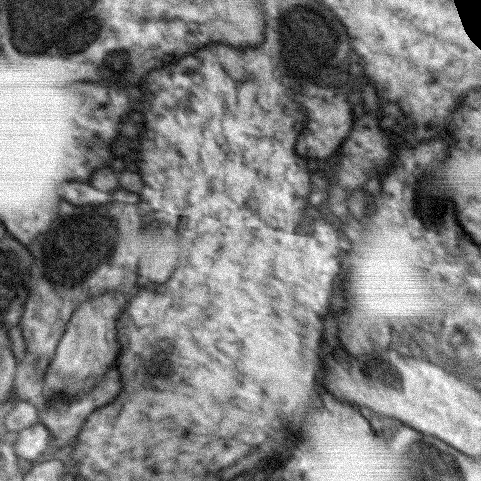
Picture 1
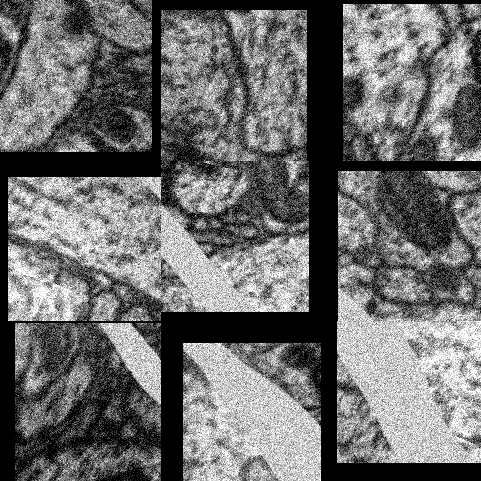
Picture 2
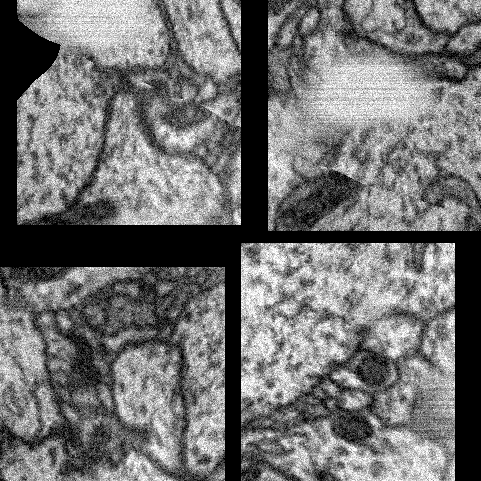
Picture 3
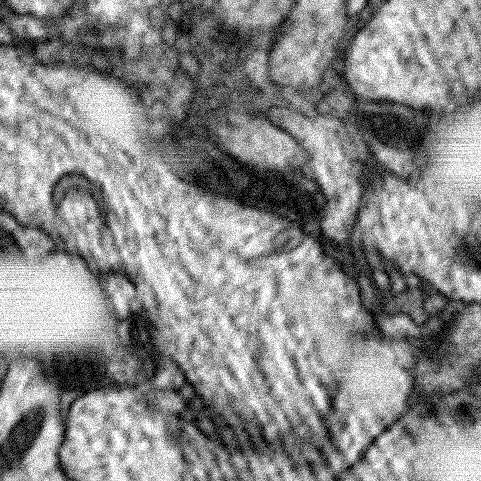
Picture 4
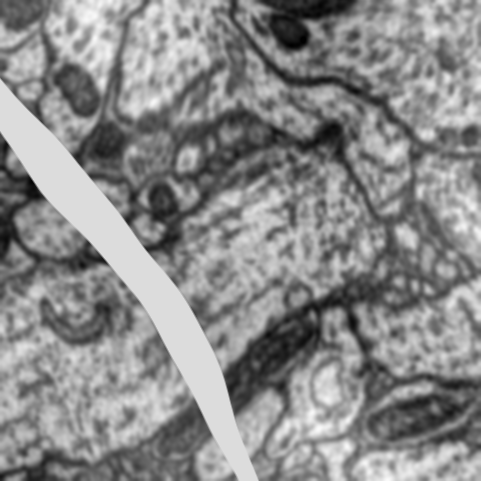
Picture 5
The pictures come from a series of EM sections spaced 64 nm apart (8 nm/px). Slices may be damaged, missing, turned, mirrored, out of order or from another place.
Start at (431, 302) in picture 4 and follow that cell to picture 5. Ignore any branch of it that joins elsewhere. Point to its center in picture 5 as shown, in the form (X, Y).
(447, 271)

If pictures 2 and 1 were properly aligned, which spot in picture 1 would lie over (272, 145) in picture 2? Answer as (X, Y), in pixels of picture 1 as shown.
(258, 18)

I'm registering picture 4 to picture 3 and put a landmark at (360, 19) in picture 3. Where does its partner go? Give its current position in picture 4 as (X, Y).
(136, 53)

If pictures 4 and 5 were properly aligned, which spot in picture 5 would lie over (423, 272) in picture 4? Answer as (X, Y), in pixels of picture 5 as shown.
(440, 303)

